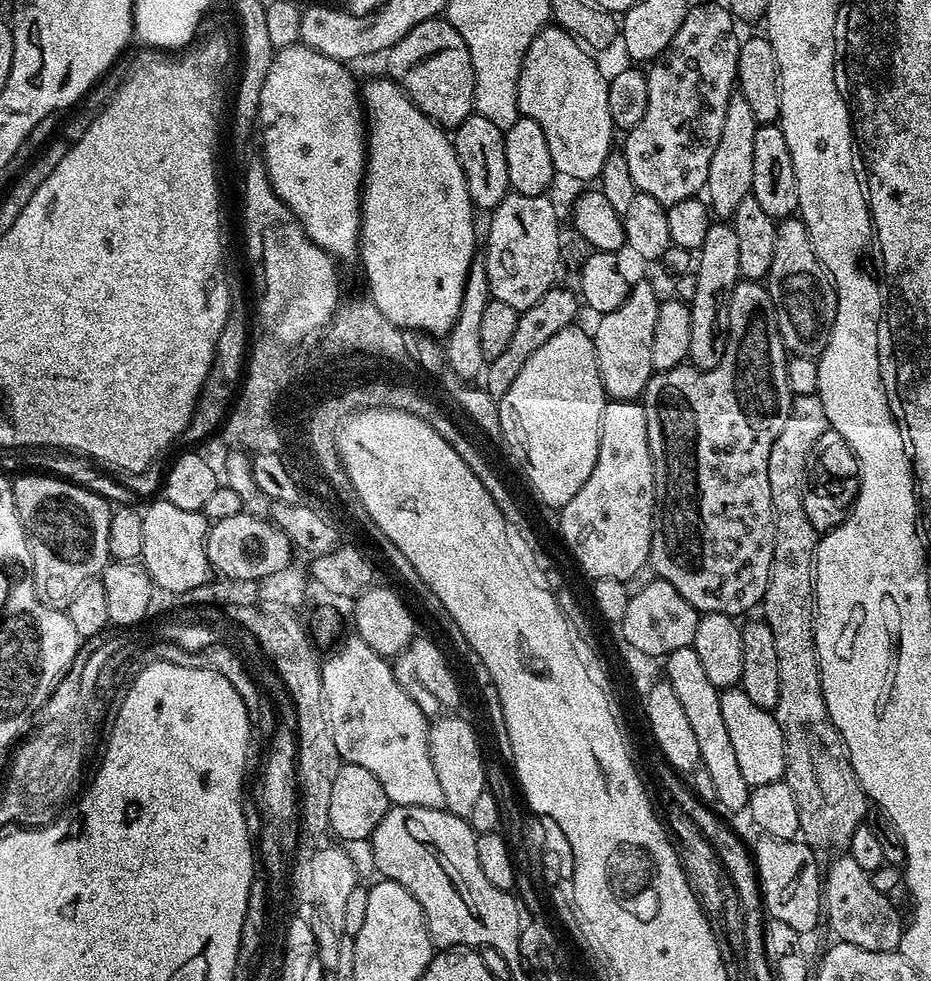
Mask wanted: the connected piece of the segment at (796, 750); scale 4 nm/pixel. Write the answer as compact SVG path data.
M819 395L796 396L792 409L786 418L786 426L782 426L782 434L774 438L774 446L770 446L770 498L774 502L774 558L770 566L770 582L766 586L766 594L762 601L762 618L770 626L770 634L774 634L774 646L778 649L778 702L774 709L777 722L782 726L784 745L788 755L786 779L790 790L794 790L794 798L798 806L800 819L800 836L817 853L835 853L847 849L850 838L854 838L854 830L865 823L864 815L870 809L870 801L864 795L862 786L848 763L848 751L839 730L834 726L830 714L826 710L826 702L822 698L822 682L820 667L816 653L816 625L814 623L814 597L816 586L814 573L816 570L816 545L818 533L810 526L810 518L806 518L806 510L802 506L804 477L808 471L810 457L816 440L822 438L830 430L826 406L822 406Z

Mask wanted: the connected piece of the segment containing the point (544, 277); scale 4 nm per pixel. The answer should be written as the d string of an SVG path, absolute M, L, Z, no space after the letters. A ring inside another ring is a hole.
M512 192L490 212L492 221L488 224L488 241L482 244L482 259L492 291L491 299L507 302L518 313L534 306L534 302L543 298L557 283L556 271L560 268L560 220L556 217L555 206L548 199L547 195L527 196Z

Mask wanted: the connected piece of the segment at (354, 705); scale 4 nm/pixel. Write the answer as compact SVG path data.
M355 634L343 637L342 643L335 649L333 656L323 657L322 690L324 705L328 708L328 721L334 734L334 746L338 746L341 761L354 766L362 766L362 770L370 770L378 782L382 782L382 790L386 790L389 805L422 806L423 808L444 808L442 786L438 783L438 774L434 774L434 762L430 758L428 745L429 717L398 686L392 673L392 664L385 657L370 650L366 642Z

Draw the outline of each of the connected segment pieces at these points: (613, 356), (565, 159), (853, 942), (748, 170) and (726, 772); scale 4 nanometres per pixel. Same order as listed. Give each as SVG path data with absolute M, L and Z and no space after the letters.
M640 280L631 285L628 297L618 310L610 310L599 317L596 332L592 336L598 374L602 378L604 394L608 400L634 400L643 397L646 386L653 374L650 350L654 346L654 326L661 297L656 297L656 288L648 280Z
M546 26L534 42L530 42L518 74L520 115L528 116L542 126L557 173L572 180L595 181L609 153L614 150L609 77L600 73L592 56L593 53L564 28Z
M840 854L835 857L836 861L832 865L827 865L826 871L822 876L822 912L826 917L826 924L828 920L828 928L830 931L836 935L835 939L841 944L849 944L850 946L862 946L862 950L874 950L875 952L894 952L897 951L902 944L902 920L900 924L900 916L896 913L896 908L892 905L893 897L886 893L879 893L878 890L874 888L871 881L871 875L866 871L862 870L862 866L858 866L858 862L854 862L854 858L847 854Z
M739 90L733 92L726 106L726 119L722 121L722 134L719 135L718 146L714 149L714 158L710 158L710 174L706 185L706 203L716 218L731 218L734 210L738 210L742 198L750 195L754 182L754 134L757 130L754 113L750 110L746 98L742 98Z
M692 647L674 650L663 664L668 671L667 682L674 686L674 694L678 694L682 710L686 710L686 718L690 718L690 726L698 738L701 765L710 774L710 778L714 778L714 790L718 790L716 804L721 809L729 808L732 812L743 813L748 807L750 789L746 778L742 778L742 769L738 766L726 726L722 723L721 689L716 688L710 678L706 678L706 669Z

